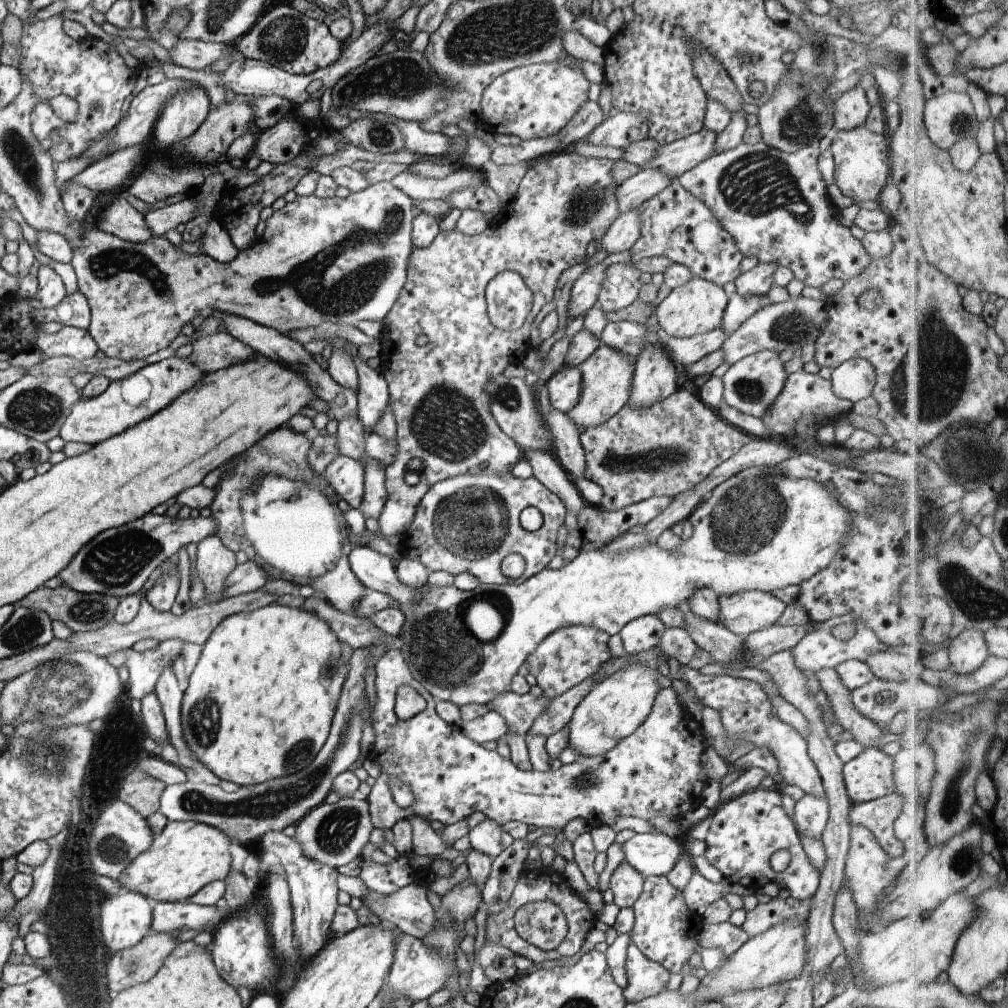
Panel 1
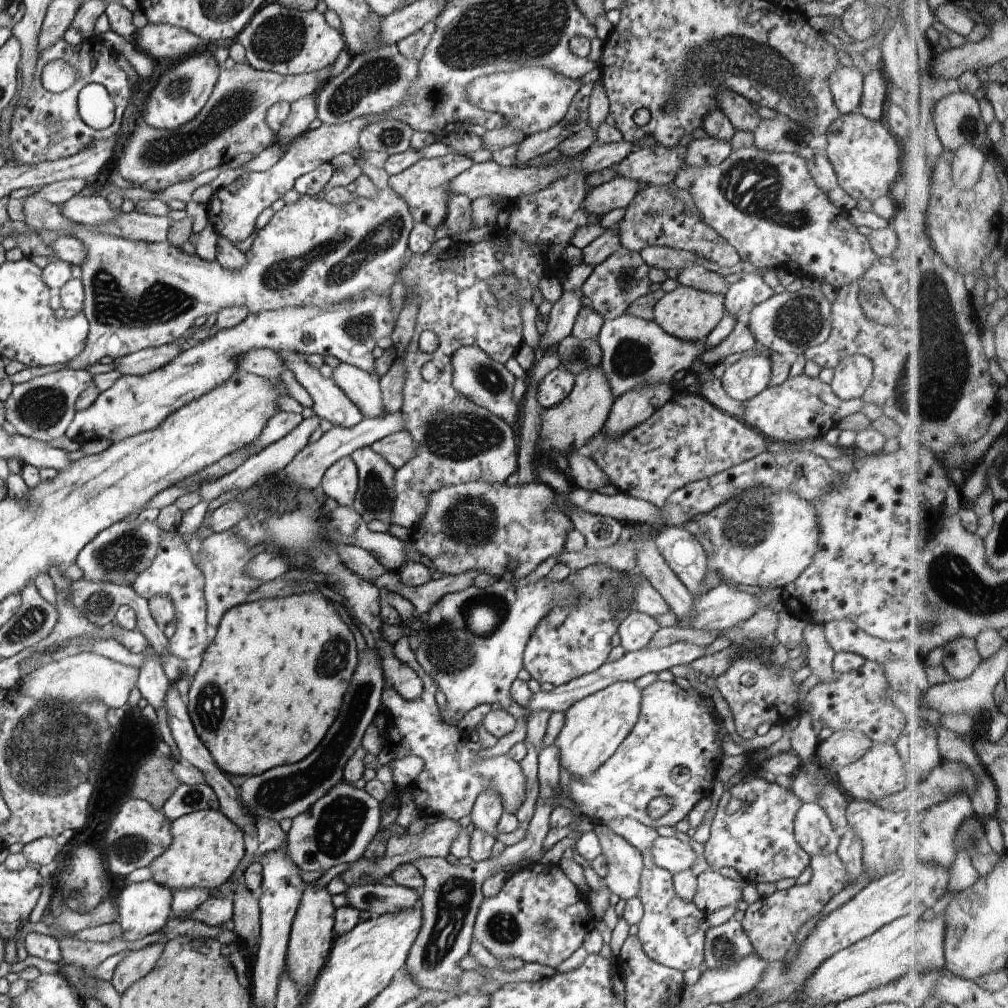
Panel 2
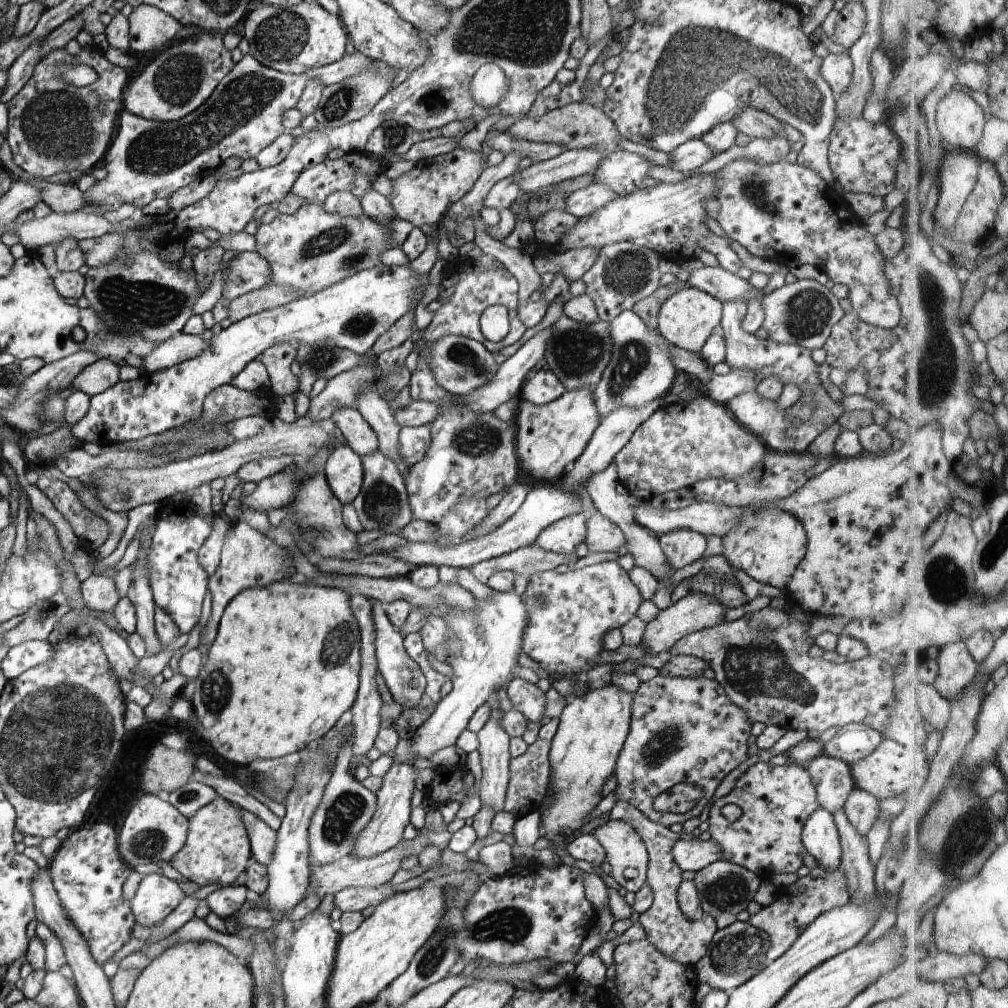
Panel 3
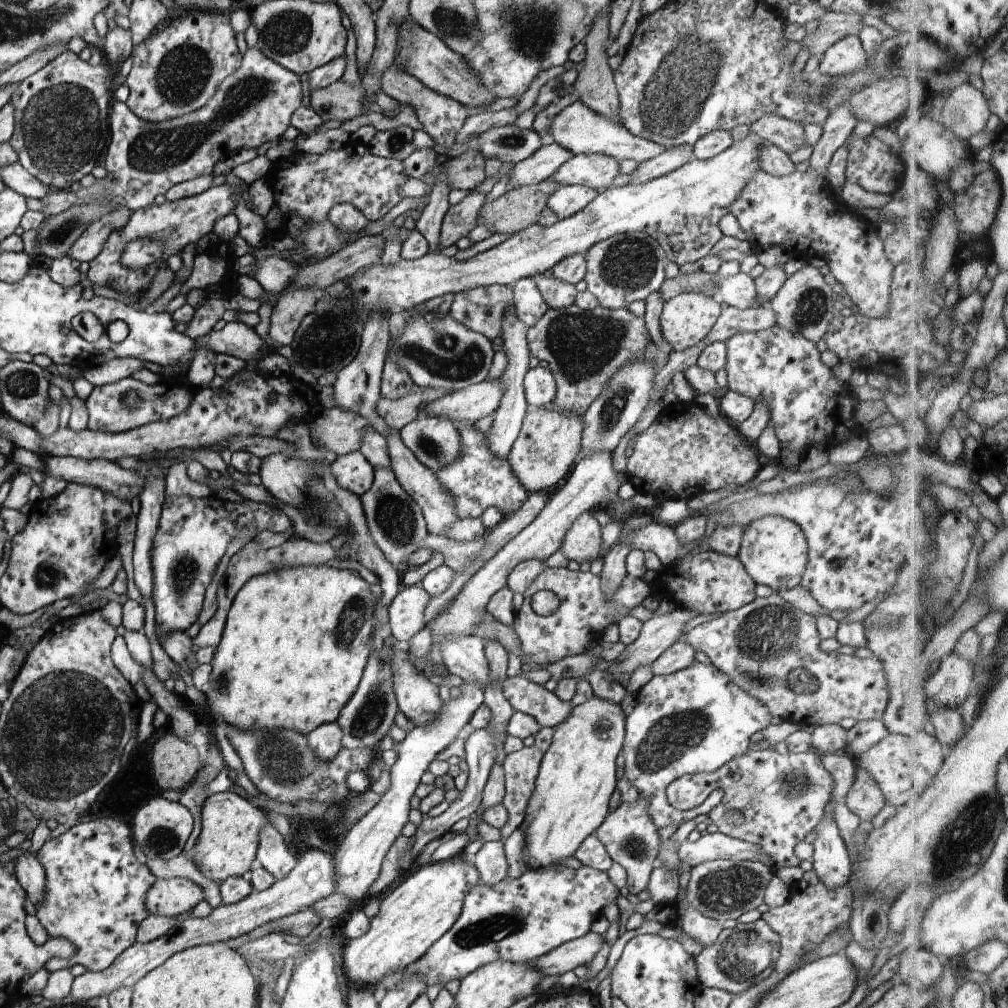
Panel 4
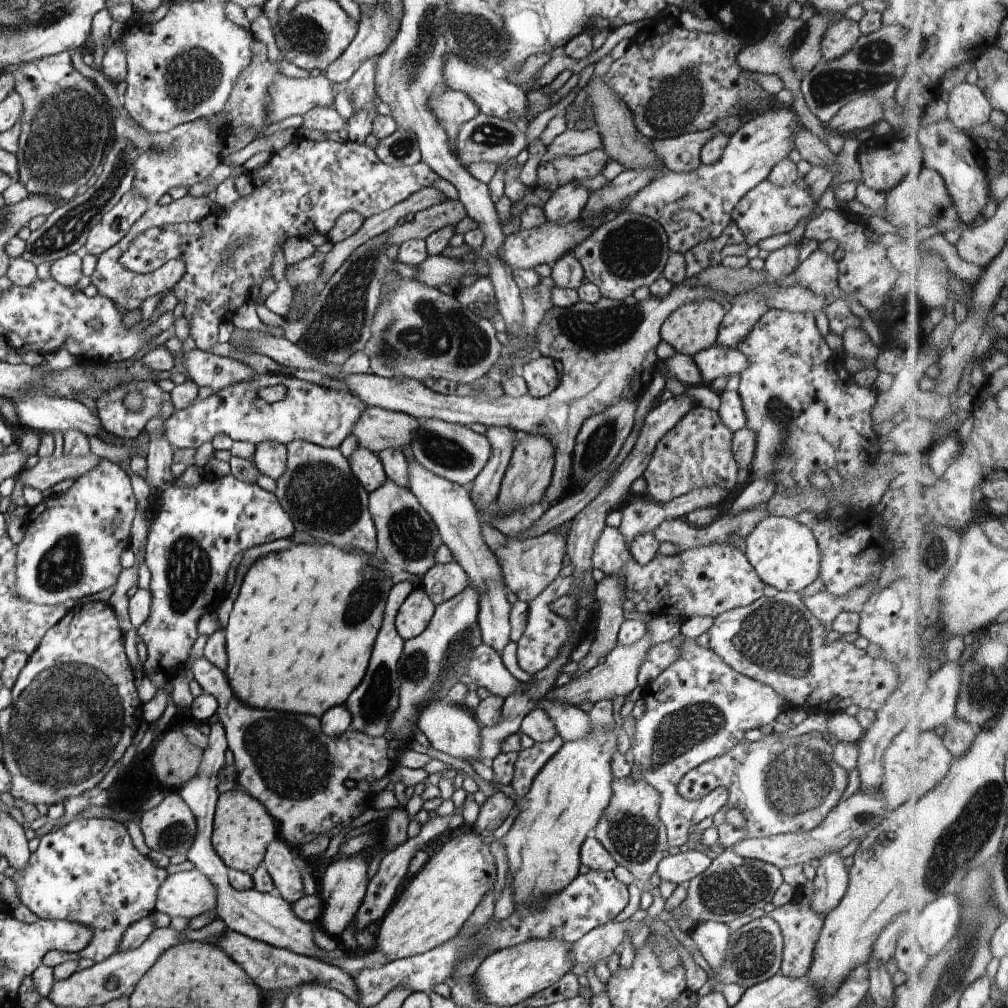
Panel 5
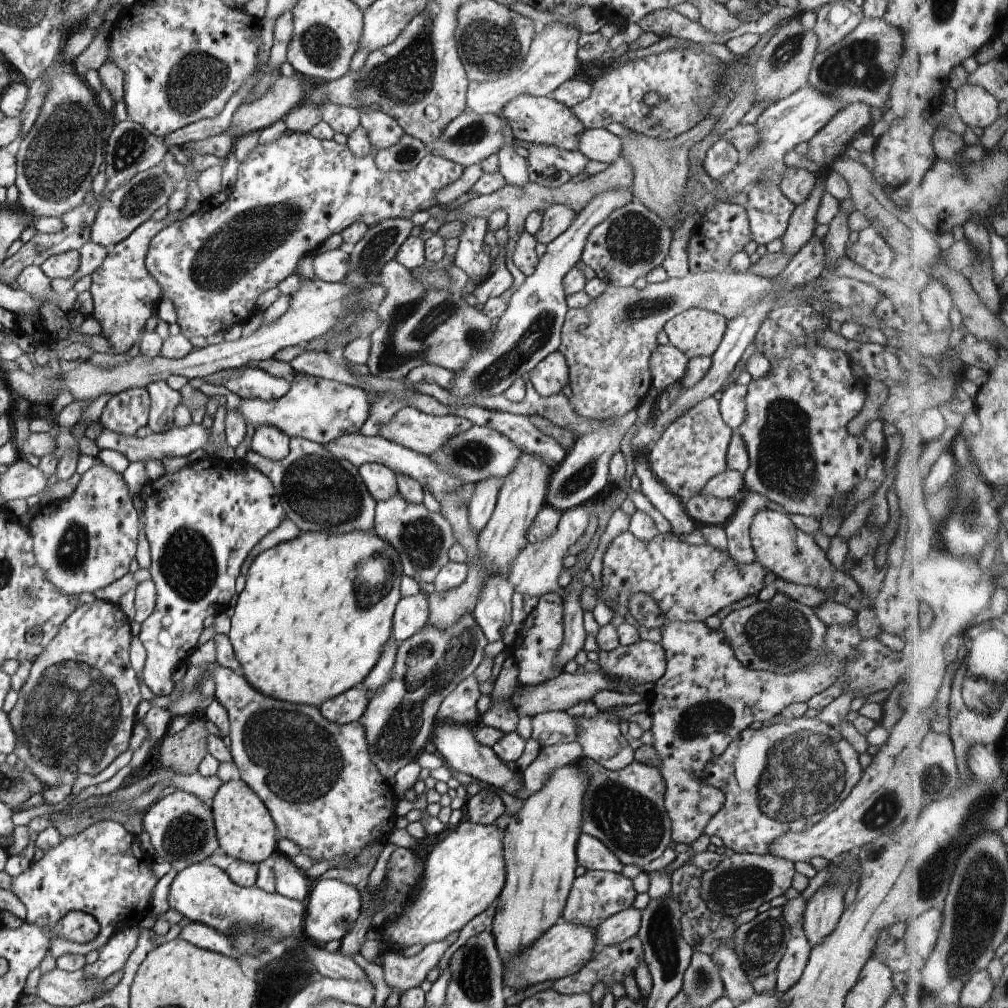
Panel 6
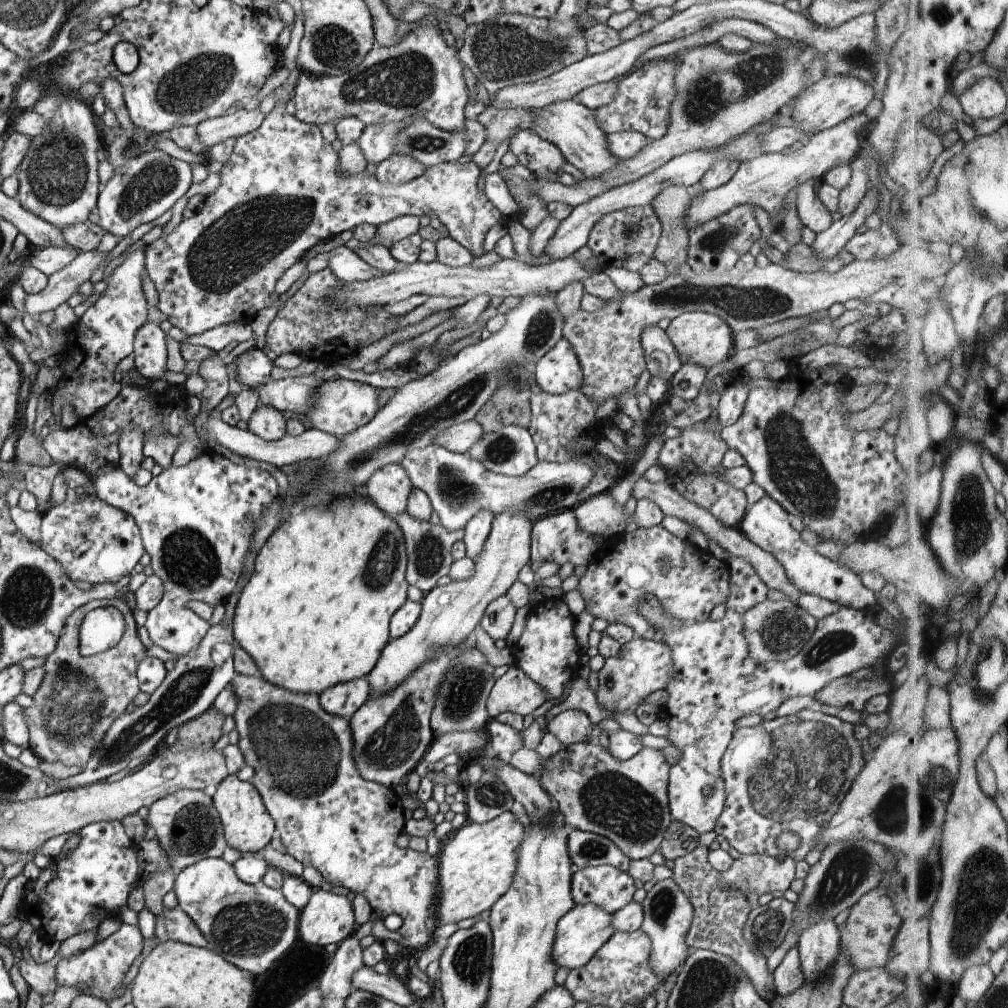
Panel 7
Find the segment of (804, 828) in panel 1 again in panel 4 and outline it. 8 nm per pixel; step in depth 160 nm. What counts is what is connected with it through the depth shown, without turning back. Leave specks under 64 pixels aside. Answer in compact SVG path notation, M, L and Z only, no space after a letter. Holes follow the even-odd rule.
M824 816L814 829L817 836L812 843L813 871L818 875L820 882L830 890L848 884L852 860L837 824Z

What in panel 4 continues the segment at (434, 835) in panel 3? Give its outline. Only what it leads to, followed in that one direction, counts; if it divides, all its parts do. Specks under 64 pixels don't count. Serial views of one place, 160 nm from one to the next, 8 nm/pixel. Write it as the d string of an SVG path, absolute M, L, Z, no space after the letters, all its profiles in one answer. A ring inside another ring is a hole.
M310 847L307 852L299 854L296 866L285 879L277 880L266 890L250 893L246 898L231 905L220 905L204 918L190 917L182 920L176 926L169 928L160 938L147 943L135 942L121 952L118 958L103 971L86 971L73 980L70 996L76 1000L85 1001L98 996L108 996L111 992L122 987L132 987L145 974L160 966L169 956L190 947L227 942L230 938L238 938L270 920L282 919L305 909L318 899L335 892L333 853L324 852L318 848Z

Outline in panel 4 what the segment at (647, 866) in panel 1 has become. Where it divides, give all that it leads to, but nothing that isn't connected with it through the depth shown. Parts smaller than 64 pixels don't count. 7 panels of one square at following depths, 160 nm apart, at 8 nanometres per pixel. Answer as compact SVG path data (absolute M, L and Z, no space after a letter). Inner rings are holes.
M718 831L711 834L705 832L698 841L686 840L678 847L679 860L686 866L696 866L716 859L760 861L763 857L758 845L726 836Z

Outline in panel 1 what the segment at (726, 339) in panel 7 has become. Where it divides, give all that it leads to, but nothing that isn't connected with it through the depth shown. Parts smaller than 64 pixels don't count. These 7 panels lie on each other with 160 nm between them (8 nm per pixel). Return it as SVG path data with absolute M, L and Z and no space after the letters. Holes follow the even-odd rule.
M694 277L690 282L674 287L668 296L657 304L654 317L664 334L680 338L691 337L718 328L728 303L729 296L720 285Z

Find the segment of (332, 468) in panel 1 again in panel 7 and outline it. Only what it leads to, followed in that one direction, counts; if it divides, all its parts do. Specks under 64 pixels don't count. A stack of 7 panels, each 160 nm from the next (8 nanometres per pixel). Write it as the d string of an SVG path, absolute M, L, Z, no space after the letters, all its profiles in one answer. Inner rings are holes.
M391 463L370 476L364 491L380 510L392 517L407 511L408 496L412 488L406 470L399 463Z

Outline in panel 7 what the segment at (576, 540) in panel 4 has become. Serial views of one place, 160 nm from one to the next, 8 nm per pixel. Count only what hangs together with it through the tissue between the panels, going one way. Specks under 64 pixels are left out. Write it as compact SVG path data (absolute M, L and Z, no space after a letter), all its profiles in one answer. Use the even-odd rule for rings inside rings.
M661 525L644 530L628 530L621 535L611 537L606 547L603 546L595 555L589 564L586 574L580 578L580 584L576 590L582 594L586 604L585 612L590 612L596 619L601 618L609 623L621 623L630 626L634 630L635 637L652 642L661 642L664 640L664 634L661 630L648 624L646 618L640 616L638 612L638 600L644 594L654 594L661 601L664 612L670 618L682 620L682 622L705 622L709 620L710 613L718 604L727 602L730 594L729 564L716 558L706 548L697 547L689 540L682 540L674 536ZM668 562L669 566L666 573L663 573L664 563Z

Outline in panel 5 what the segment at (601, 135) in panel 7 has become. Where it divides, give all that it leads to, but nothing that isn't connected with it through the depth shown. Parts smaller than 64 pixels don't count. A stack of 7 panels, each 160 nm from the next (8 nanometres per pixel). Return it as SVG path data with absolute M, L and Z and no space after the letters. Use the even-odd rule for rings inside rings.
M449 50L449 57L444 65L443 73L446 84L452 91L462 91L468 93L479 109L490 116L500 117L501 119L512 121L515 125L526 127L535 118L527 120L528 98L527 92L514 83L506 79L495 78L489 69L472 66L459 56L454 55Z

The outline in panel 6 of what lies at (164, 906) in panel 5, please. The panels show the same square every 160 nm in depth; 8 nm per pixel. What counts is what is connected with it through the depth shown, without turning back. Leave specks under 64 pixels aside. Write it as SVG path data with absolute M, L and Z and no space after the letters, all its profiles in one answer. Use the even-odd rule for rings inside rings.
M206 860L178 870L171 882L168 900L170 908L175 908L182 916L230 938L233 948L240 953L258 955L286 937L304 933L306 902L286 898L276 890L267 893L255 884L238 886L225 871Z

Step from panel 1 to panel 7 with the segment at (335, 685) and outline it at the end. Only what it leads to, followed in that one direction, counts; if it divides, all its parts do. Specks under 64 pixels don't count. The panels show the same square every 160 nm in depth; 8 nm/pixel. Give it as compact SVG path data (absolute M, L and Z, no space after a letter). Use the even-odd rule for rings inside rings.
M361 493L354 498L338 498L330 506L310 506L310 508L297 509L286 522L268 538L268 541L257 555L252 570L252 576L240 593L237 604L232 632L234 640L239 647L243 648L254 660L254 663L261 673L261 677L274 686L286 688L290 692L302 694L322 694L324 690L368 676L380 659L382 650L390 642L389 625L396 610L407 600L409 583L405 573L407 570L408 558L402 530L394 522L391 516L384 513L370 498Z

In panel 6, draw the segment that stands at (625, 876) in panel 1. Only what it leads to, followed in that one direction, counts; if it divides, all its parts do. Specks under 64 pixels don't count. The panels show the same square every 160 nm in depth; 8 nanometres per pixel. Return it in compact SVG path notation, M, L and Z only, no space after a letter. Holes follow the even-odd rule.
M582 756L572 764L587 775L588 782L582 797L581 832L603 842L624 865L644 868L673 846L671 820L665 807L665 780L659 767L633 759L628 766L611 771L593 758Z

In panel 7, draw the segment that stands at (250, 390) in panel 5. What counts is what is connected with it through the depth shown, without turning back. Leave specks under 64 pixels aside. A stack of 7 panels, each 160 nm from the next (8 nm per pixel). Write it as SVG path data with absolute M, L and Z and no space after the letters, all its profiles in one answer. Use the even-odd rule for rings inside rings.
M346 379L328 380L322 382L318 388L314 388L311 403L303 414L311 423L312 429L341 438L366 426L374 419L380 408L380 394L378 393L378 389L364 382Z

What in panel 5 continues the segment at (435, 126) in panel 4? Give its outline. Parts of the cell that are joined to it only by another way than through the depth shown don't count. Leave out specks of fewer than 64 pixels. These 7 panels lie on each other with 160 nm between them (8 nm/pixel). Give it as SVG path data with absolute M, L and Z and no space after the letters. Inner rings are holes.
M448 90L441 95L430 97L429 107L434 111L434 114L437 116L438 122L446 129L446 132L449 134L449 147L457 156L456 152L454 152L455 147L453 146L453 140L455 139L456 133L458 132L458 127L461 124L464 124L466 121L472 120L472 118L474 118L481 111L479 109L479 106L473 101L473 98L468 93Z

